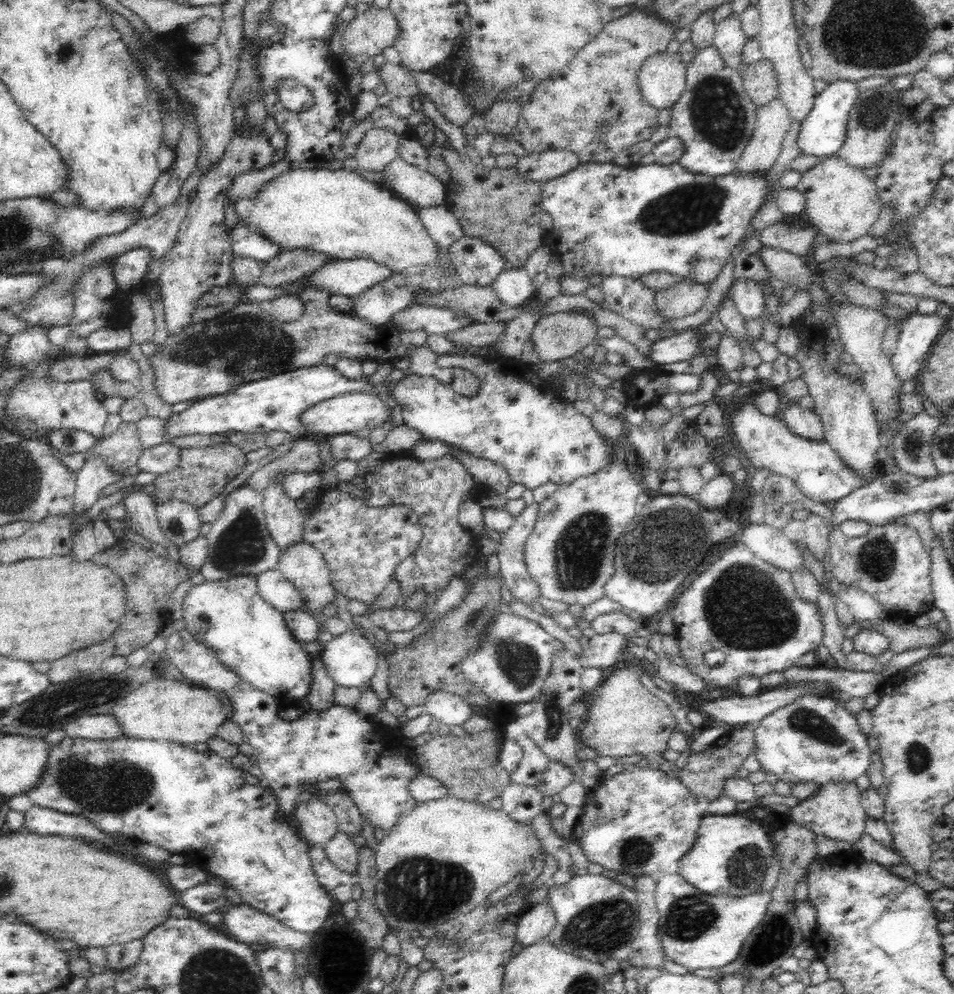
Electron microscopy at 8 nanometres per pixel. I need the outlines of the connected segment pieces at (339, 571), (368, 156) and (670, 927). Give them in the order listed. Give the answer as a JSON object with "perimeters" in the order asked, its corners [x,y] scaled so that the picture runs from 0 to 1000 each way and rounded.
{"perimeters":[[[[352,490],[335,492],[327,512],[326,520],[319,520],[318,541],[338,554],[350,594],[384,610],[396,602],[421,563],[432,559],[443,543],[438,518],[426,508],[392,511]]],[[[390,129],[386,131],[375,149],[373,151],[374,169],[376,171],[385,171],[386,173],[400,173],[405,165],[409,165],[411,161],[418,158],[417,146],[421,139],[412,131],[404,129]]],[[[713,878],[691,880],[687,911],[691,916],[691,945],[698,964],[723,978],[732,974],[755,975],[769,968],[786,938],[801,926],[808,906],[808,897],[796,895],[786,901],[745,901],[726,892]]]]}

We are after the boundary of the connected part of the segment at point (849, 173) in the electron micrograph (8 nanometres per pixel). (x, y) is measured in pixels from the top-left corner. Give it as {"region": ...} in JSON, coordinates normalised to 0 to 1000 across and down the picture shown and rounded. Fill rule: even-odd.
{"region":[[[878,157],[864,159],[862,163],[855,164],[842,173],[834,190],[845,198],[845,211],[843,213],[848,217],[849,227],[853,227],[857,234],[862,234],[870,238],[870,241],[878,244],[897,241],[897,239],[901,239],[910,234],[926,208],[916,180],[912,180],[906,174],[906,170],[892,168]]]}

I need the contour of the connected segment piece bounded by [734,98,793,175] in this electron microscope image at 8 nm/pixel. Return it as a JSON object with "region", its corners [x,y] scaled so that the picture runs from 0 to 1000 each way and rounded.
{"region":[[[813,99],[794,109],[792,129],[769,172],[805,174],[817,158],[820,144],[831,121],[824,106]]]}

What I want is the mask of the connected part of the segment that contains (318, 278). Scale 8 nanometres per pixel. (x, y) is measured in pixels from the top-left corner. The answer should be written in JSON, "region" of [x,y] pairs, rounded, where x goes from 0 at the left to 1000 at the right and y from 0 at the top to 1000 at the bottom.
{"region":[[[352,262],[335,268],[325,279],[321,279],[322,290],[338,290],[348,297],[361,297],[371,302],[379,294],[387,292],[412,278],[404,266],[391,262]]]}

